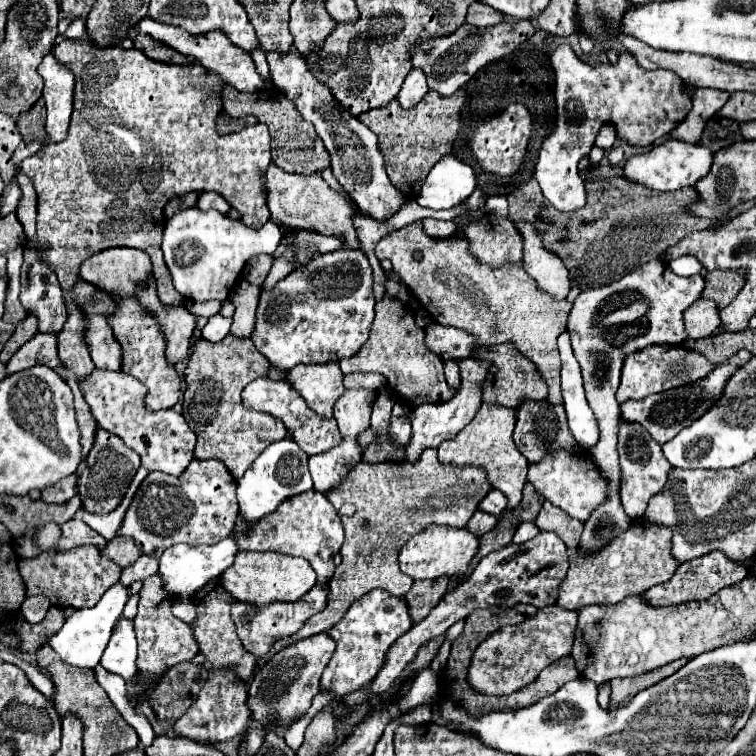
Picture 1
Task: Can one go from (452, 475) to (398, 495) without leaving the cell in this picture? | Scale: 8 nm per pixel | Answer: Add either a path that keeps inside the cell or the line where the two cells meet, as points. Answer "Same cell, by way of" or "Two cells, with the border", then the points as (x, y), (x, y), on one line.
Same cell, by way of (425, 489)

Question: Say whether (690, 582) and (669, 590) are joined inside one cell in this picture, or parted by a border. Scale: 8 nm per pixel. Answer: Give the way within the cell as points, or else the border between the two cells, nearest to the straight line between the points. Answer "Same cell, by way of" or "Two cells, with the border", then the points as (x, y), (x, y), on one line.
Same cell, by way of (677, 597)

